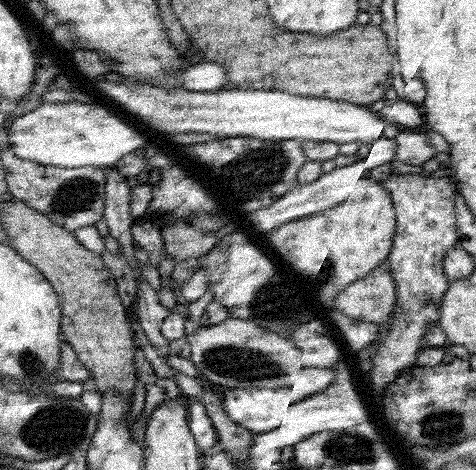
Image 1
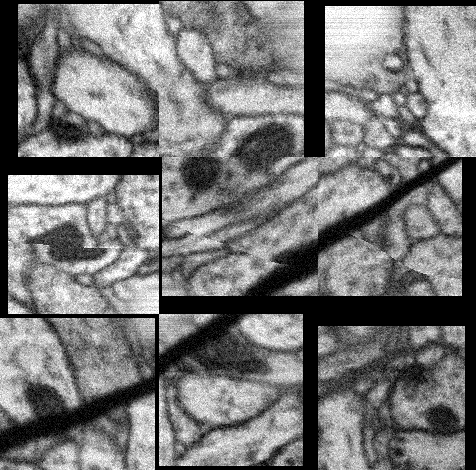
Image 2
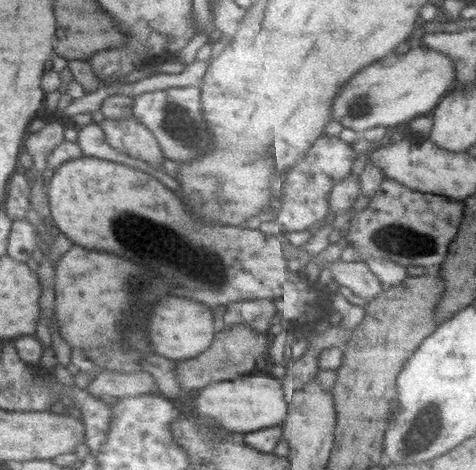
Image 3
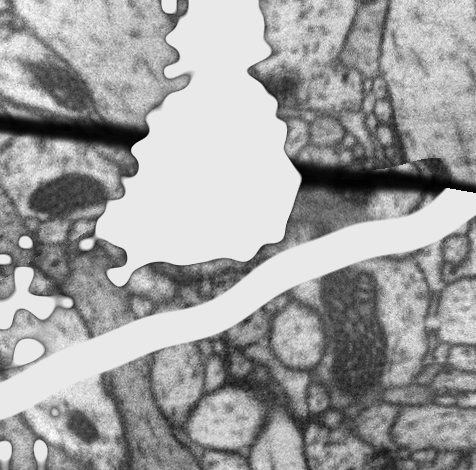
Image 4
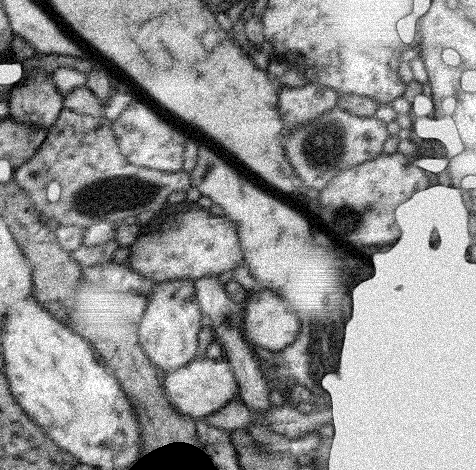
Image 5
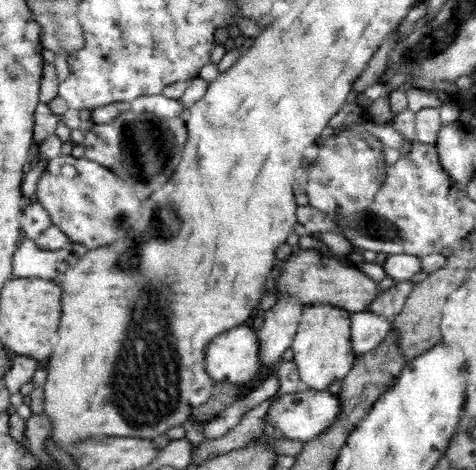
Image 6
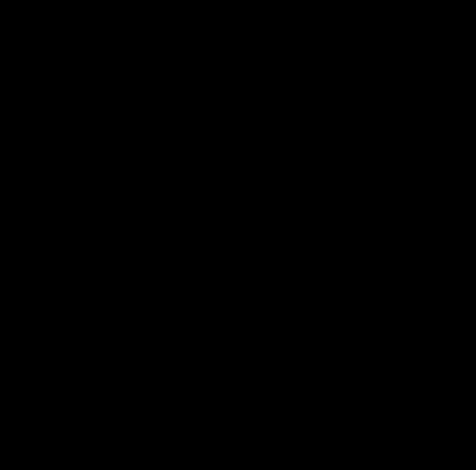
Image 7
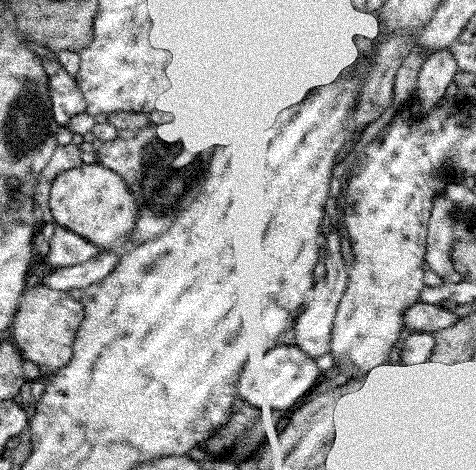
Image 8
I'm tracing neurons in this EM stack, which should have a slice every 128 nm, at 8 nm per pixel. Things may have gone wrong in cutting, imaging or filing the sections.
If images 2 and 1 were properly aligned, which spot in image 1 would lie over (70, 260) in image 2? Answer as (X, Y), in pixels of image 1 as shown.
(66, 221)

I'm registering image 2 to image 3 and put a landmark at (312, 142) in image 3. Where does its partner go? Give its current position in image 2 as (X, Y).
(157, 150)

